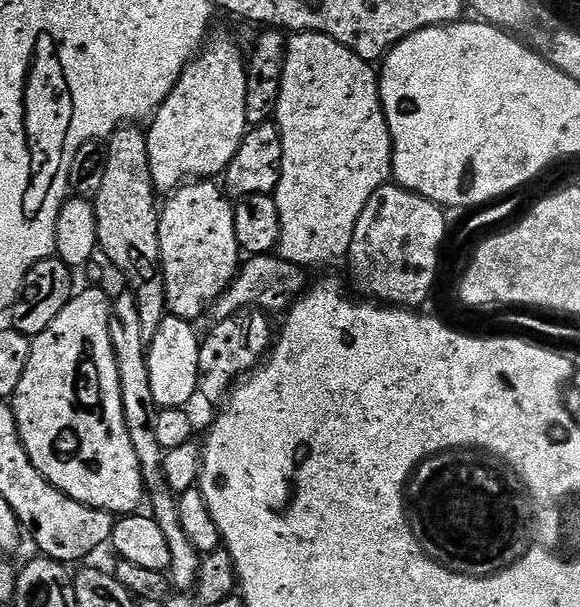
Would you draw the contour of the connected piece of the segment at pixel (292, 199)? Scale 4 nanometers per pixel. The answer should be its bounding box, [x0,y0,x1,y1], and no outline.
[275,31,393,267]

